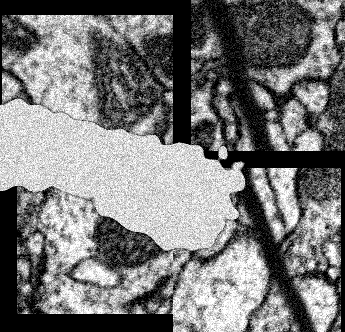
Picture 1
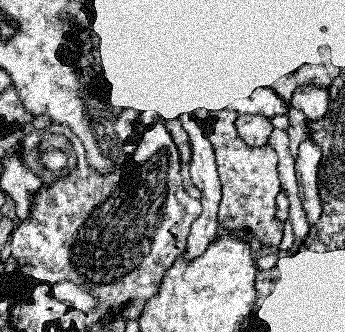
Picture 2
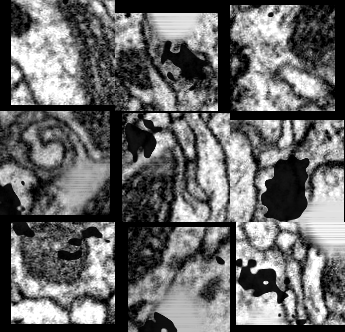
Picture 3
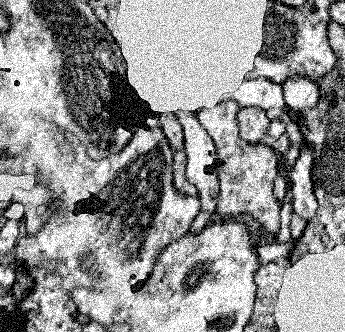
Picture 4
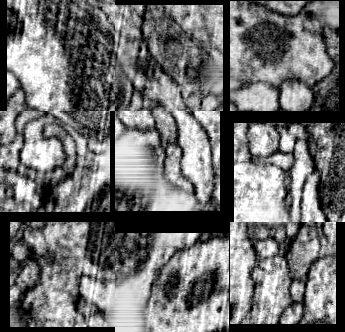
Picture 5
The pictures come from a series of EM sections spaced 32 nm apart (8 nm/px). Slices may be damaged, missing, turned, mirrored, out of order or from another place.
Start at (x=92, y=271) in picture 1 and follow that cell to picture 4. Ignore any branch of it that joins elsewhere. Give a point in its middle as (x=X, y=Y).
(x=108, y=309)

